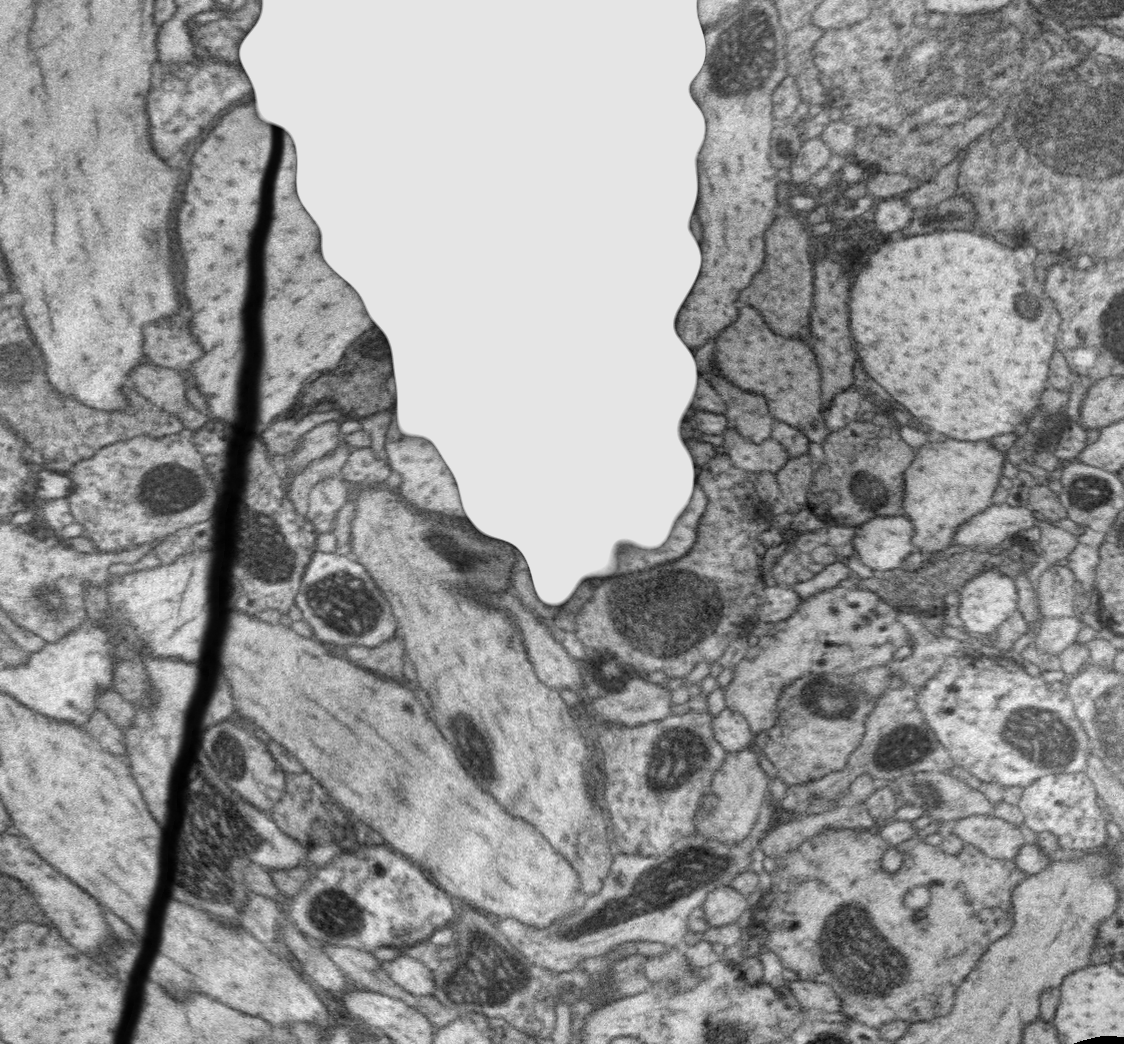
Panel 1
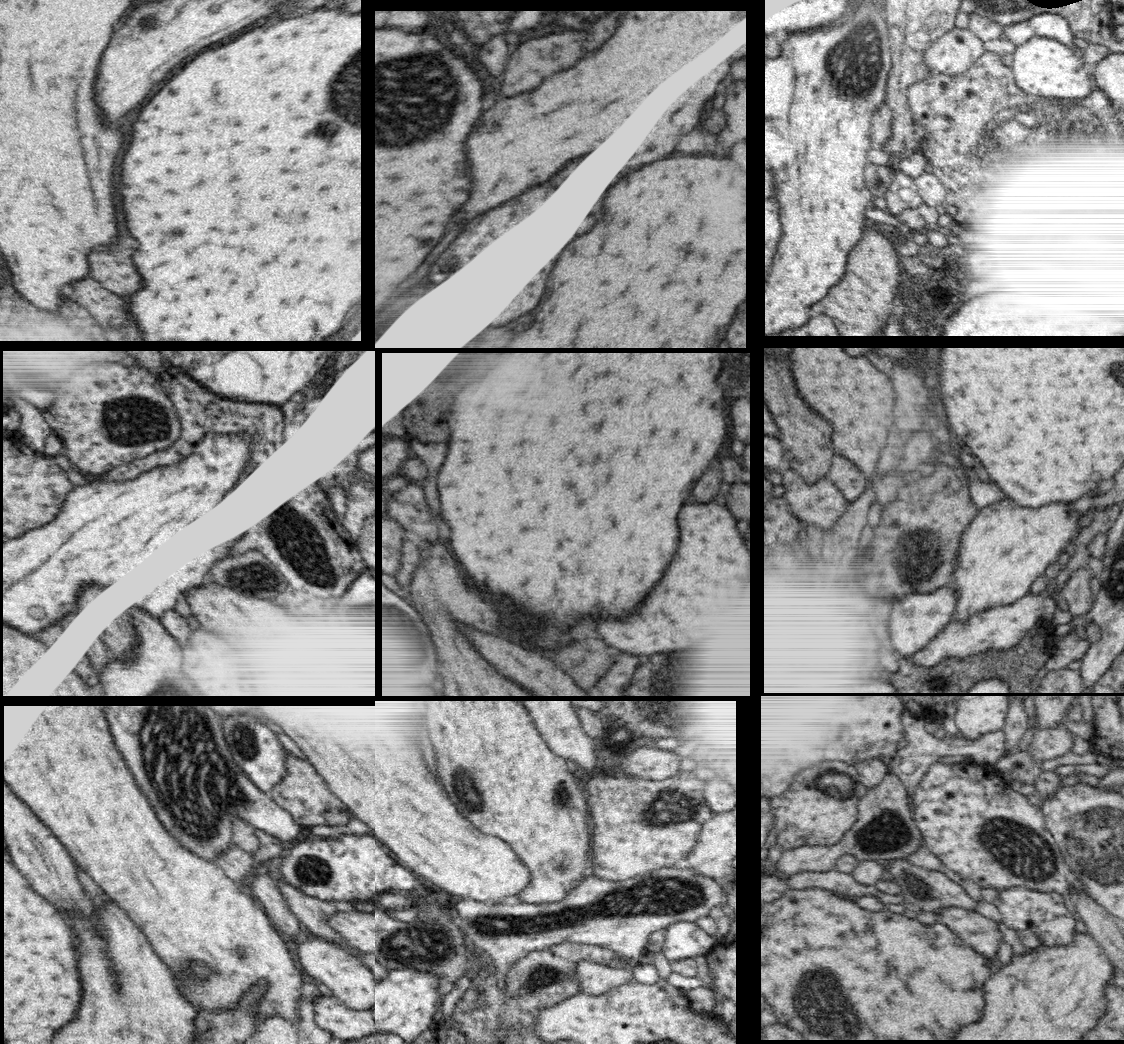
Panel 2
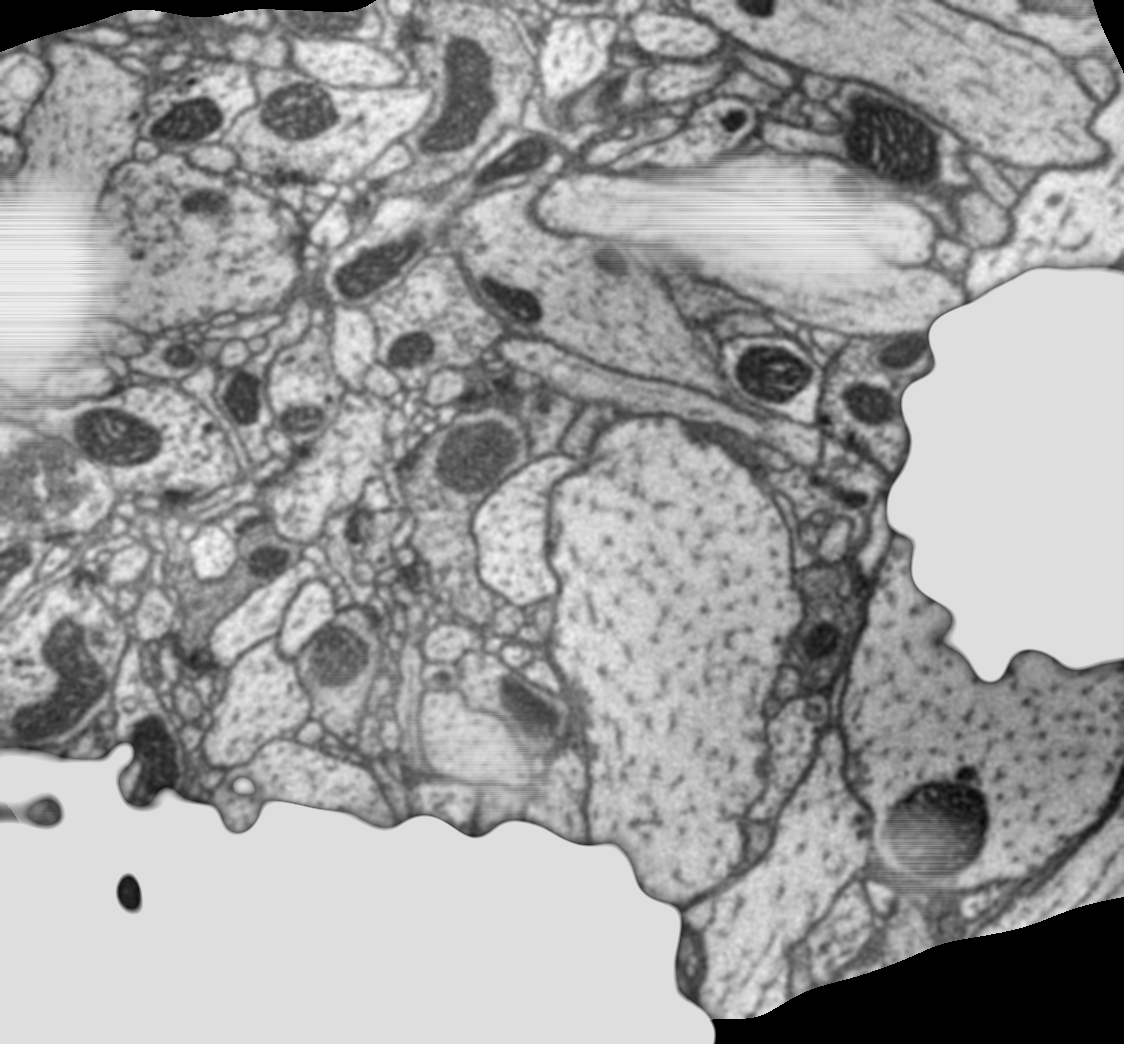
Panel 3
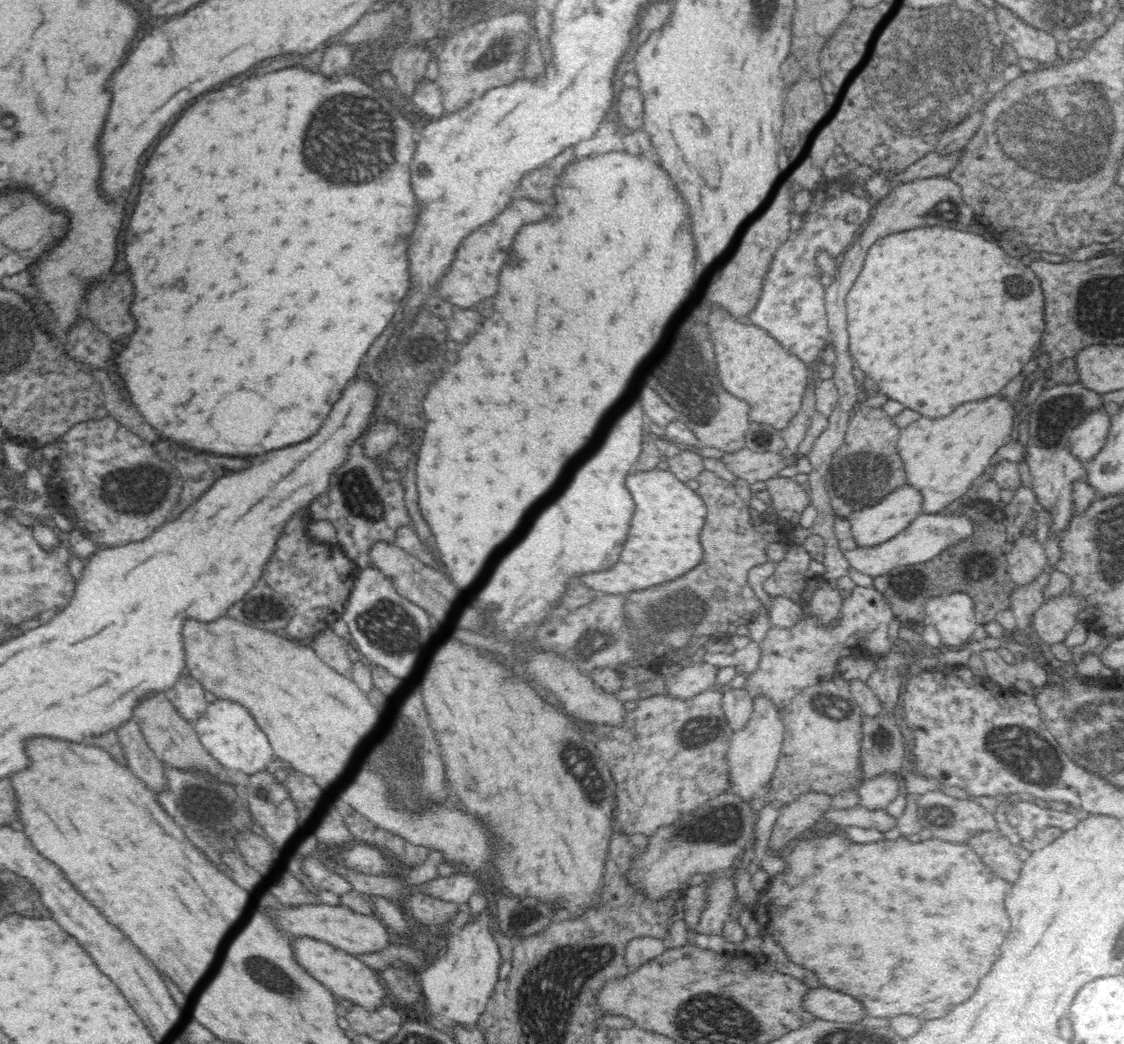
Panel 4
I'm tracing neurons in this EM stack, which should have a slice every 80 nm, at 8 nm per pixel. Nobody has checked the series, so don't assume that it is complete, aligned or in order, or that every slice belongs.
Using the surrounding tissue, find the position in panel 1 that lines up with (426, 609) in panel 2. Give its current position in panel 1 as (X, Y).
(373, 559)

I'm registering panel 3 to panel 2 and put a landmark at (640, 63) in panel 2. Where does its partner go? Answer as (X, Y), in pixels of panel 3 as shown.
(756, 969)

